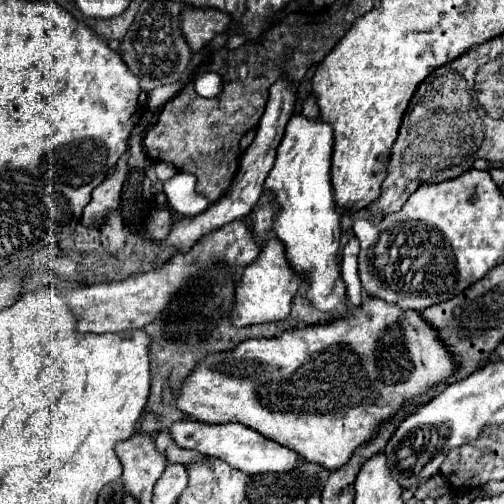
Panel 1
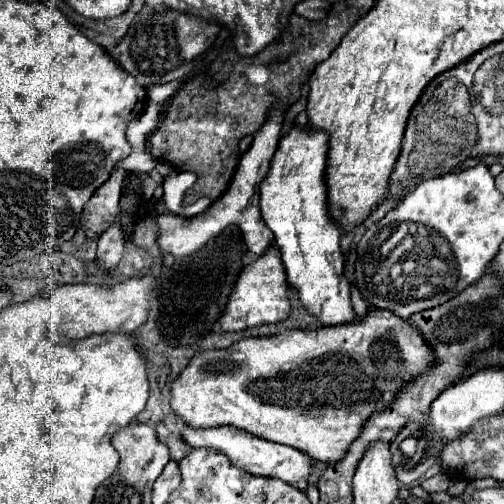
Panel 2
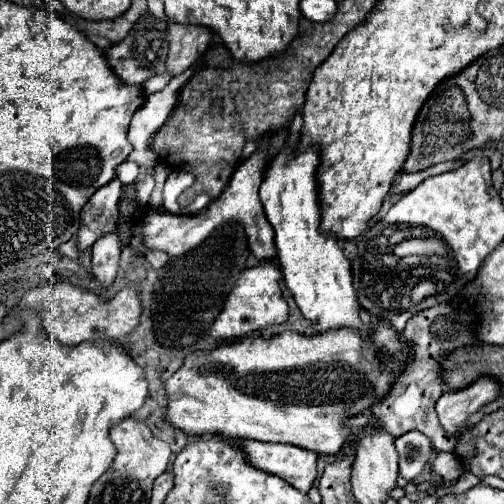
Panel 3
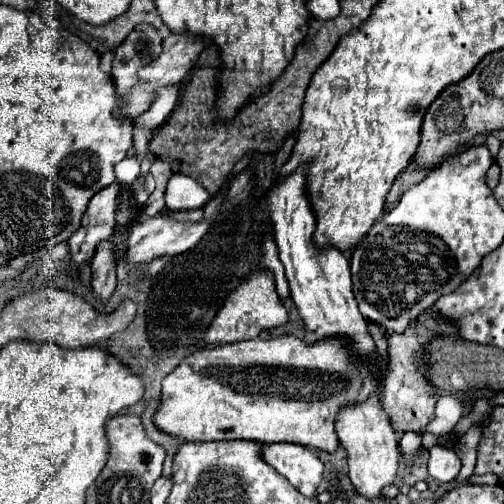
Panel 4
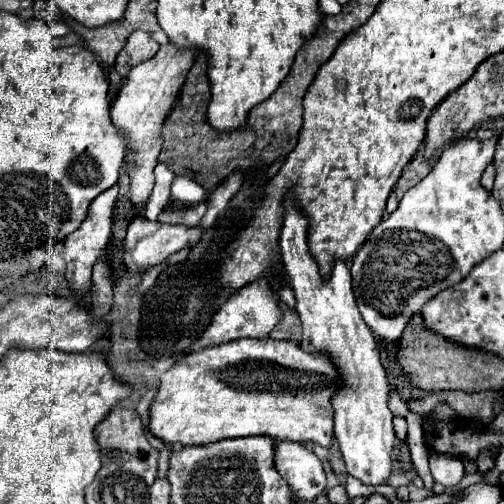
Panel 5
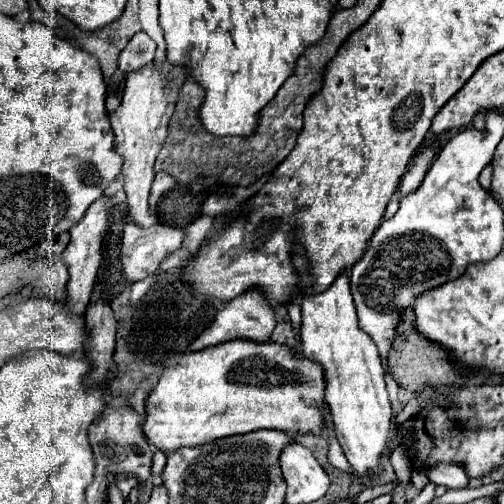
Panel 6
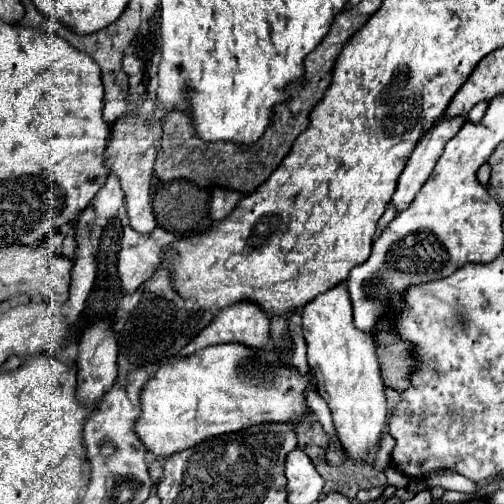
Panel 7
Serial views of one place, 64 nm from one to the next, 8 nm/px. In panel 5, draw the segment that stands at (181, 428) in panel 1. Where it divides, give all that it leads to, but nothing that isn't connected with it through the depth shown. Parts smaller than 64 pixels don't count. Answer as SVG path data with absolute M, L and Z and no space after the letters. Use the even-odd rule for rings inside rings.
M280 442L274 452L274 462L280 476L288 482L290 492L298 500L316 500L326 492L326 474L322 462L306 444Z

